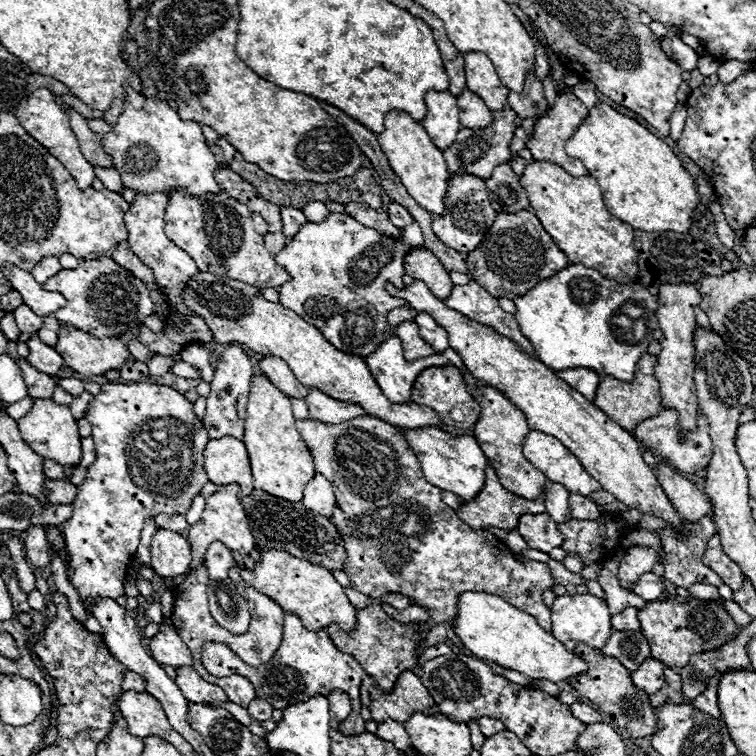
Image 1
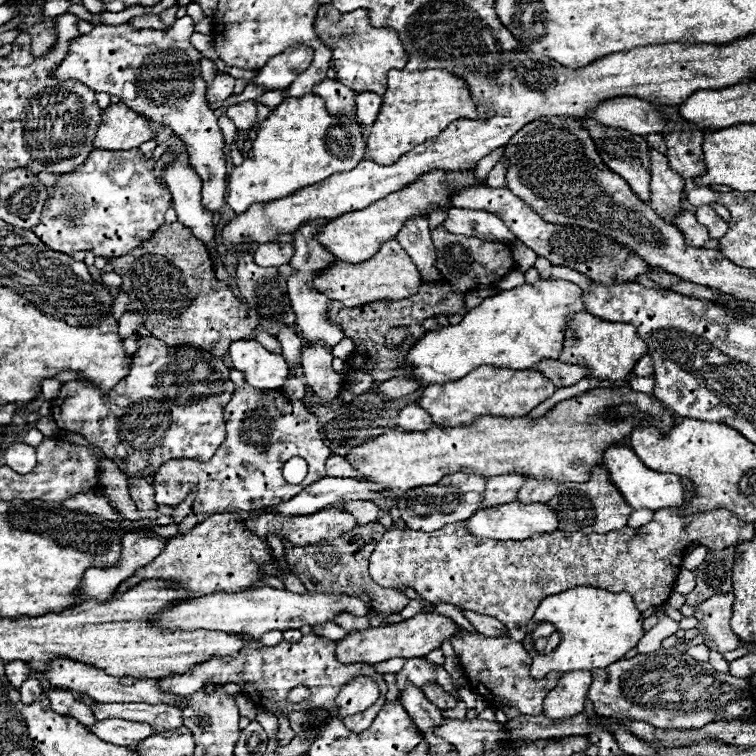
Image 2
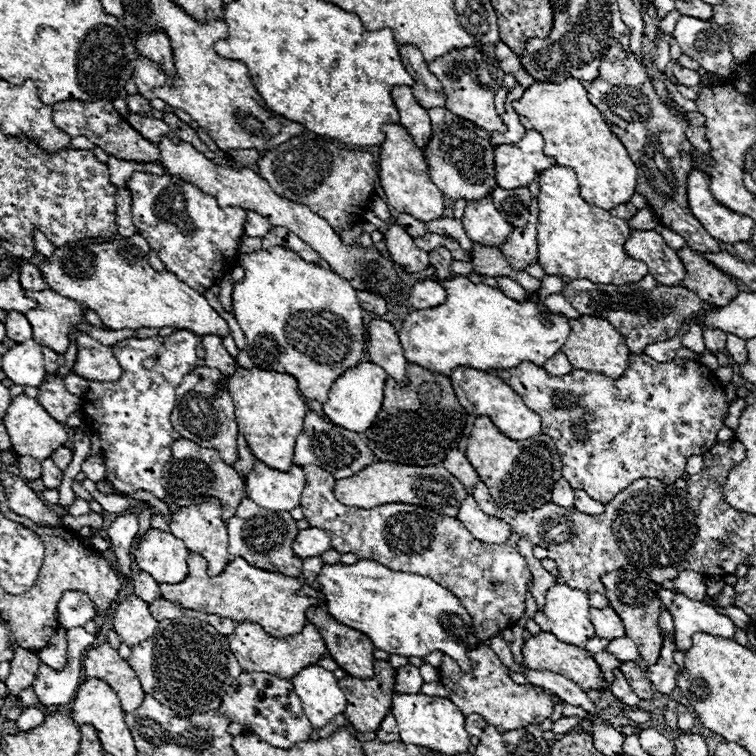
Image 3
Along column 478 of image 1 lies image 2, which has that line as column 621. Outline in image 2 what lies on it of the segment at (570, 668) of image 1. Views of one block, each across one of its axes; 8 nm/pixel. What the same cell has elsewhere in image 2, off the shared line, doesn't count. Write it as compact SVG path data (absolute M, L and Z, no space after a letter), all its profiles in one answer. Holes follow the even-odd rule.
M578 586L566 592L548 596L538 606L534 618L534 626L542 622L550 622L562 634L558 648L550 654L540 654L534 650L534 642L528 634L524 640L526 650L532 656L532 678L543 679L549 672L574 672L574 670L594 670L606 668L620 660L628 650L636 648L640 638L646 634L644 616L636 608L632 596L628 592L606 592L600 588ZM602 614L602 620L600 616Z

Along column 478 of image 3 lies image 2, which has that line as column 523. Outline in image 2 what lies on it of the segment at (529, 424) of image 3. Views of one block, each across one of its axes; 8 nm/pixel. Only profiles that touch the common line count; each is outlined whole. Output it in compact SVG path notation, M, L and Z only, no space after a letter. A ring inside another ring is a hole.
M480 366L460 380L426 386L418 404L430 412L434 424L438 426L466 426L478 420L480 416L526 416L538 404L548 400L556 390L558 386L554 386L548 378L534 370L506 370Z

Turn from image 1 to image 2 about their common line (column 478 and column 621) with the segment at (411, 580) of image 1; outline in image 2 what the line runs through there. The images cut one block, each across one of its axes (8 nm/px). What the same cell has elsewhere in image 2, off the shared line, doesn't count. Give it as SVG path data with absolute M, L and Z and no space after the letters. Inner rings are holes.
M664 508L654 512L654 520L644 528L624 528L606 534L582 534L582 532L554 532L548 536L532 536L528 540L486 540L472 536L464 522L448 524L436 532L416 532L416 530L390 530L384 532L378 548L370 556L370 576L380 586L408 586L414 588L422 600L430 604L454 604L460 610L480 612L500 622L510 632L510 638L526 636L526 622L532 620L540 600L560 594L576 586L594 586L608 592L630 592L636 606L646 610L650 606L662 606L672 594L672 586L680 572L680 560L692 544L702 544L710 550L722 550L754 538L754 524L740 522L732 512L718 508L706 514L694 514L680 518L676 508Z

